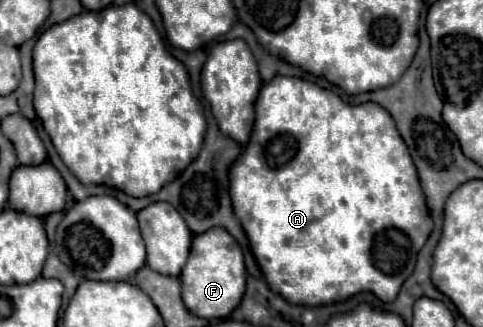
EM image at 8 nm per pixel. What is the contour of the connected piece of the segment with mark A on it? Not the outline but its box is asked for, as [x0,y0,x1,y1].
[229,76,433,306]

